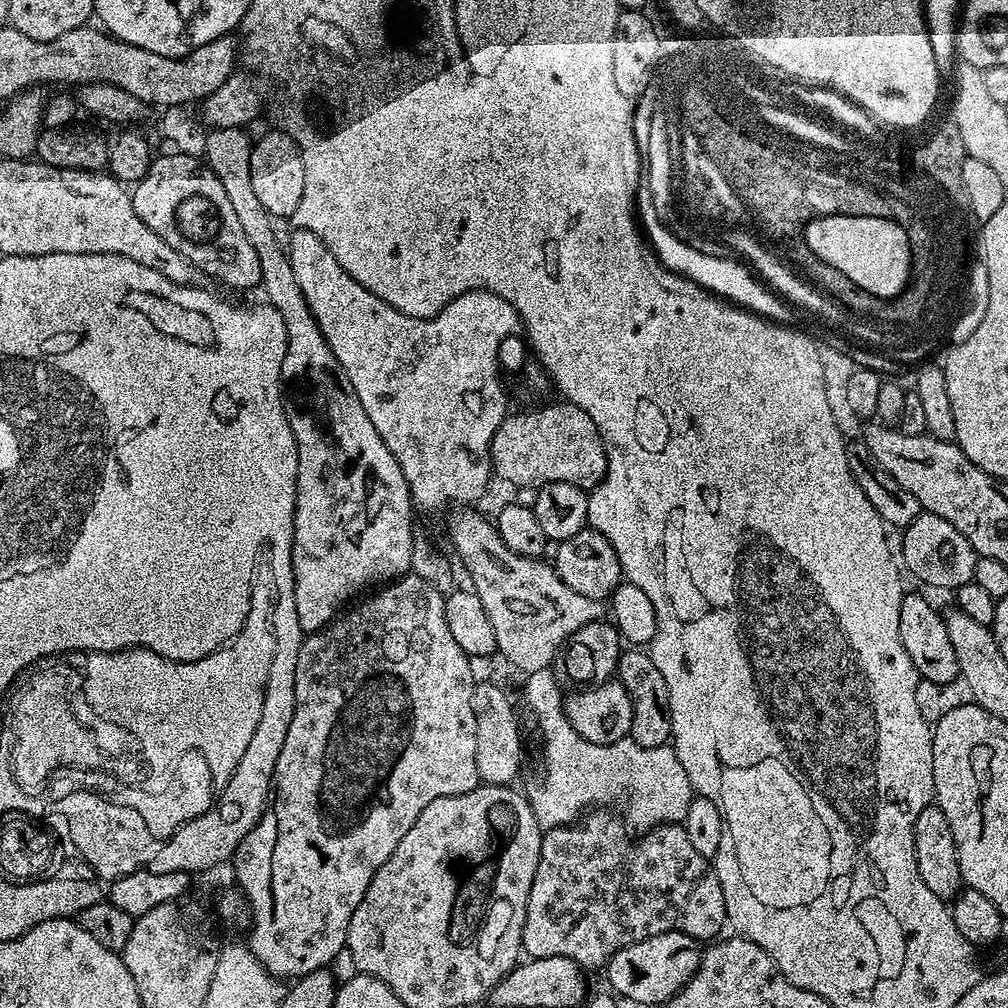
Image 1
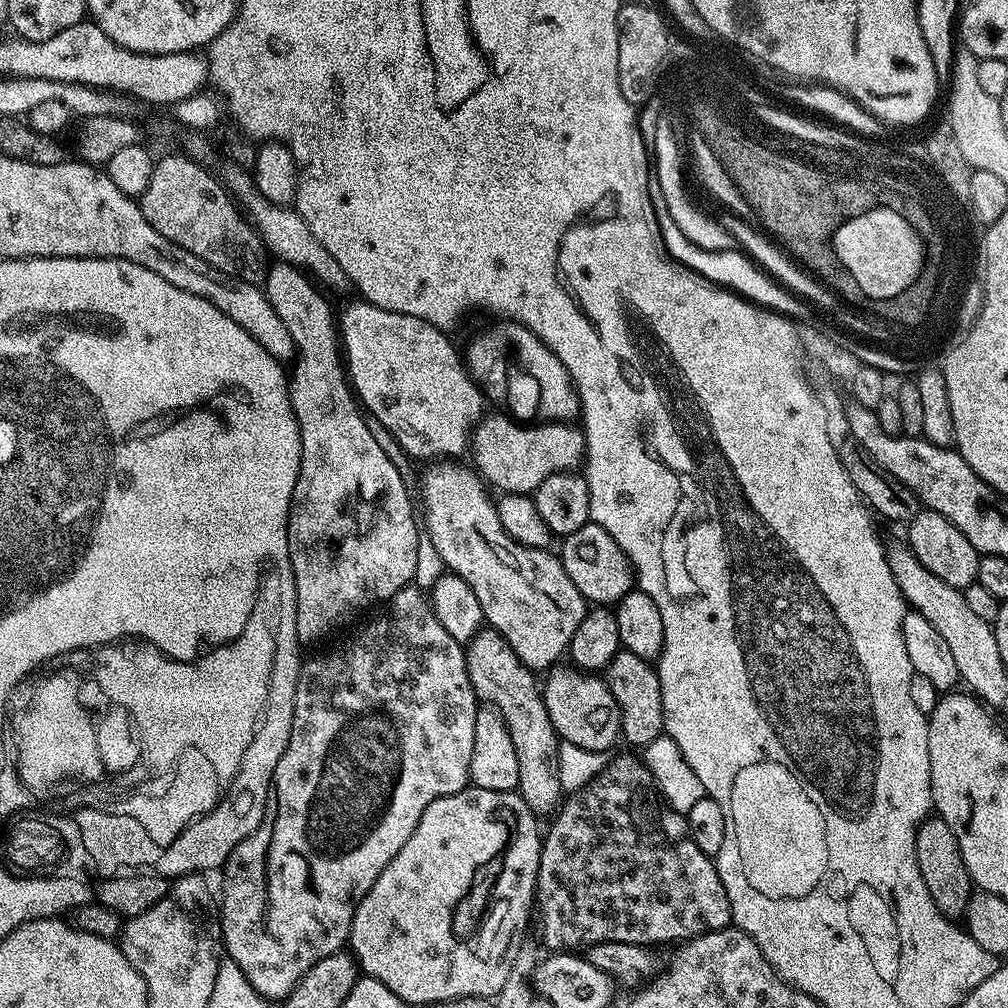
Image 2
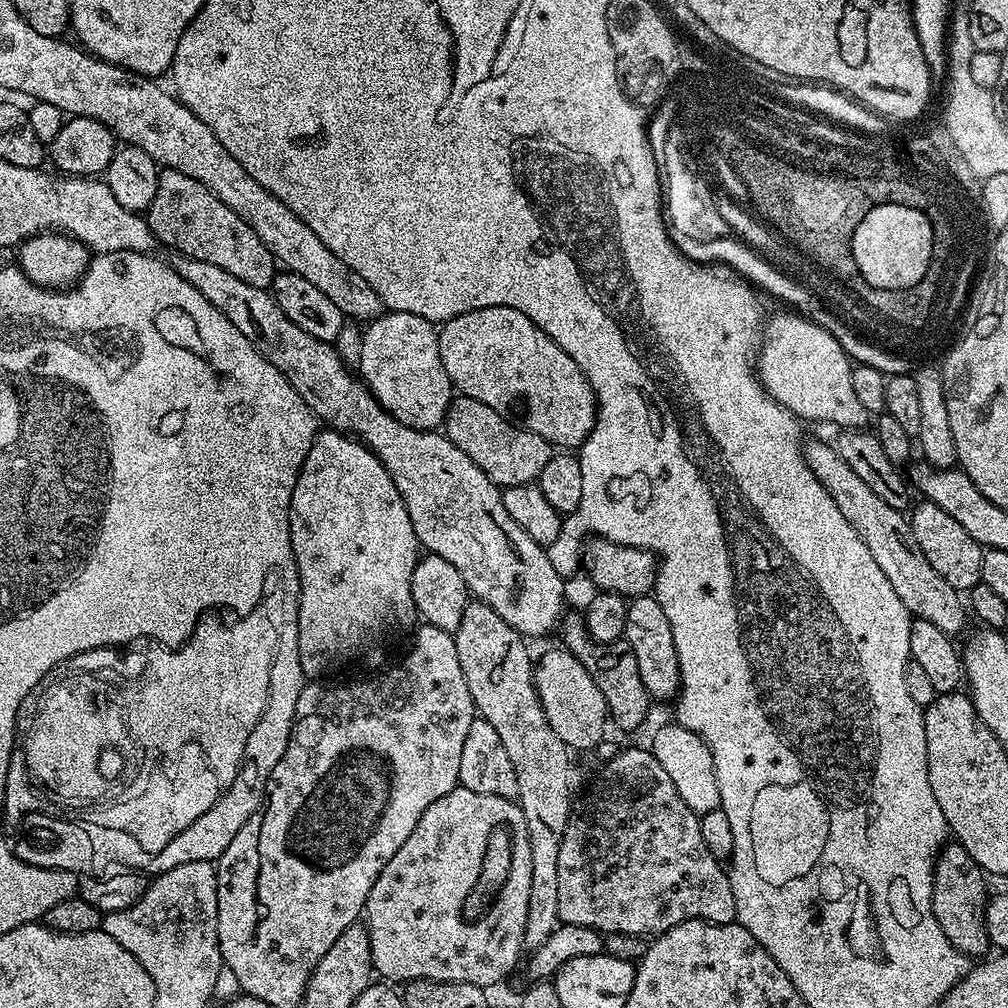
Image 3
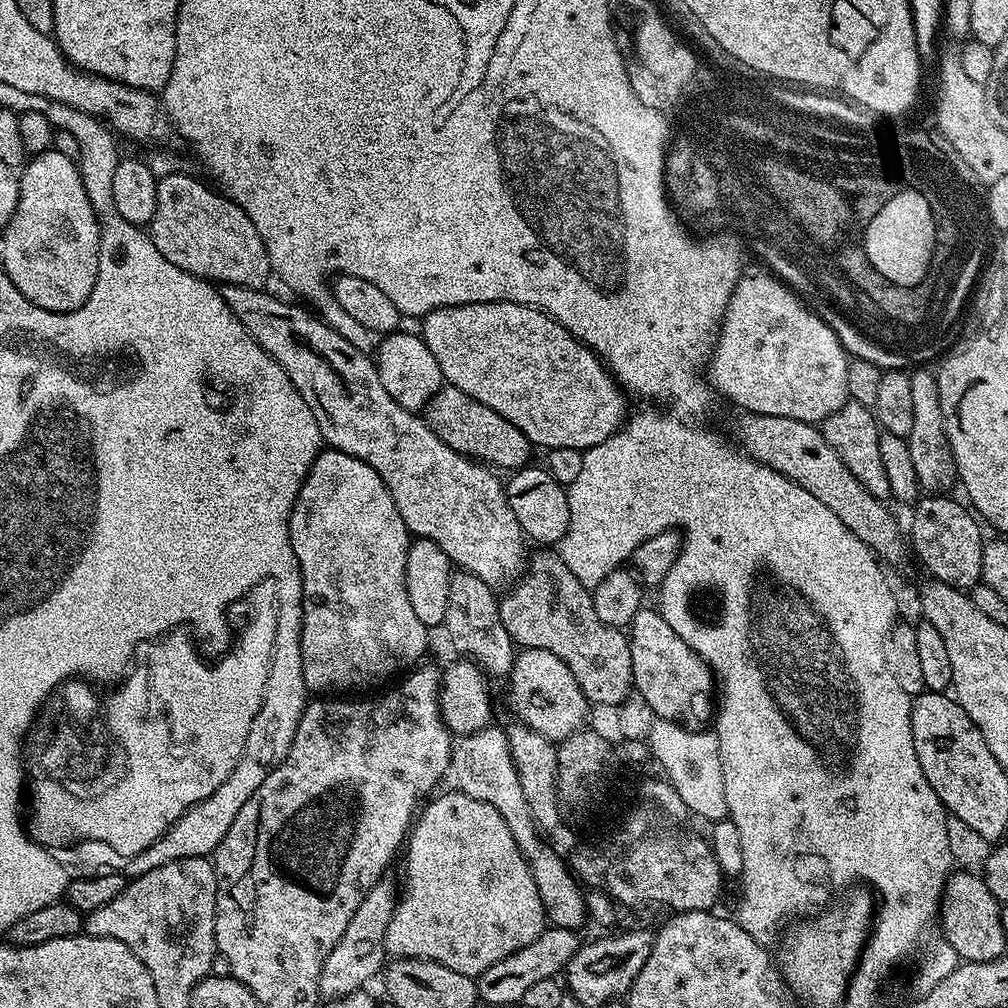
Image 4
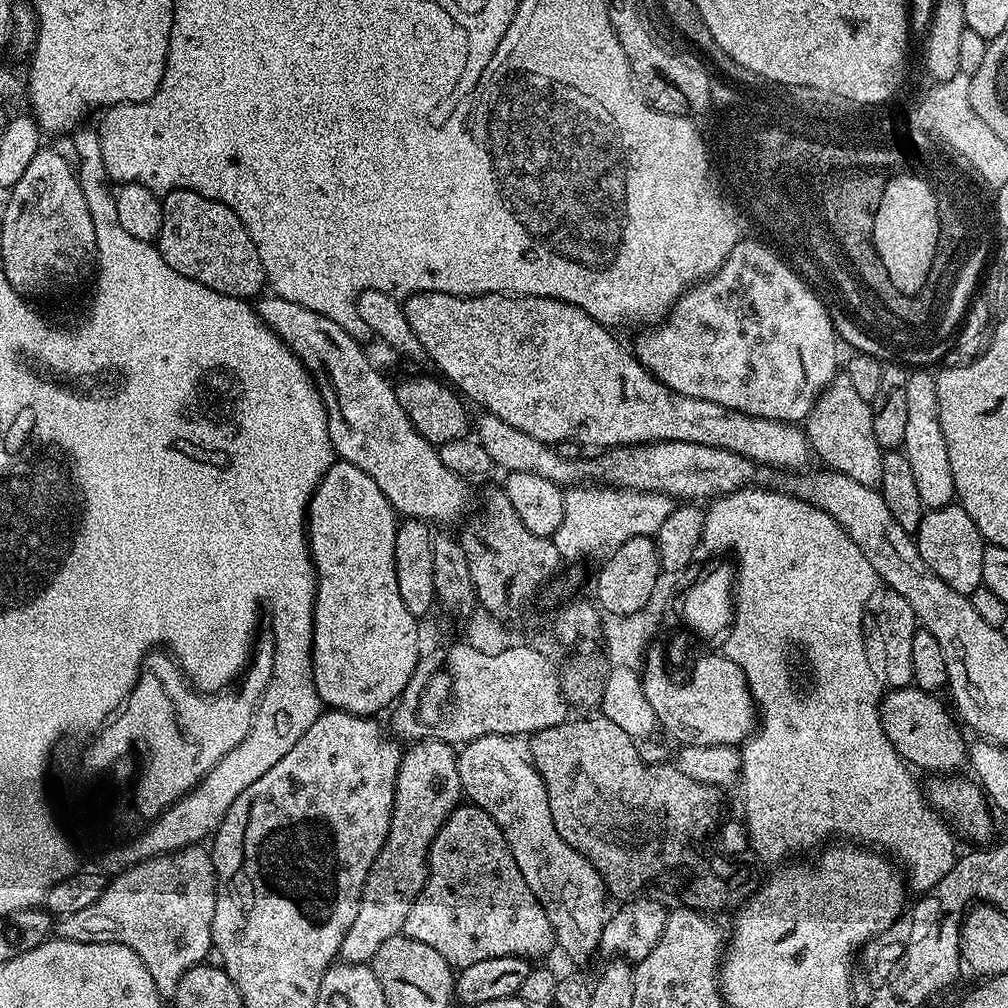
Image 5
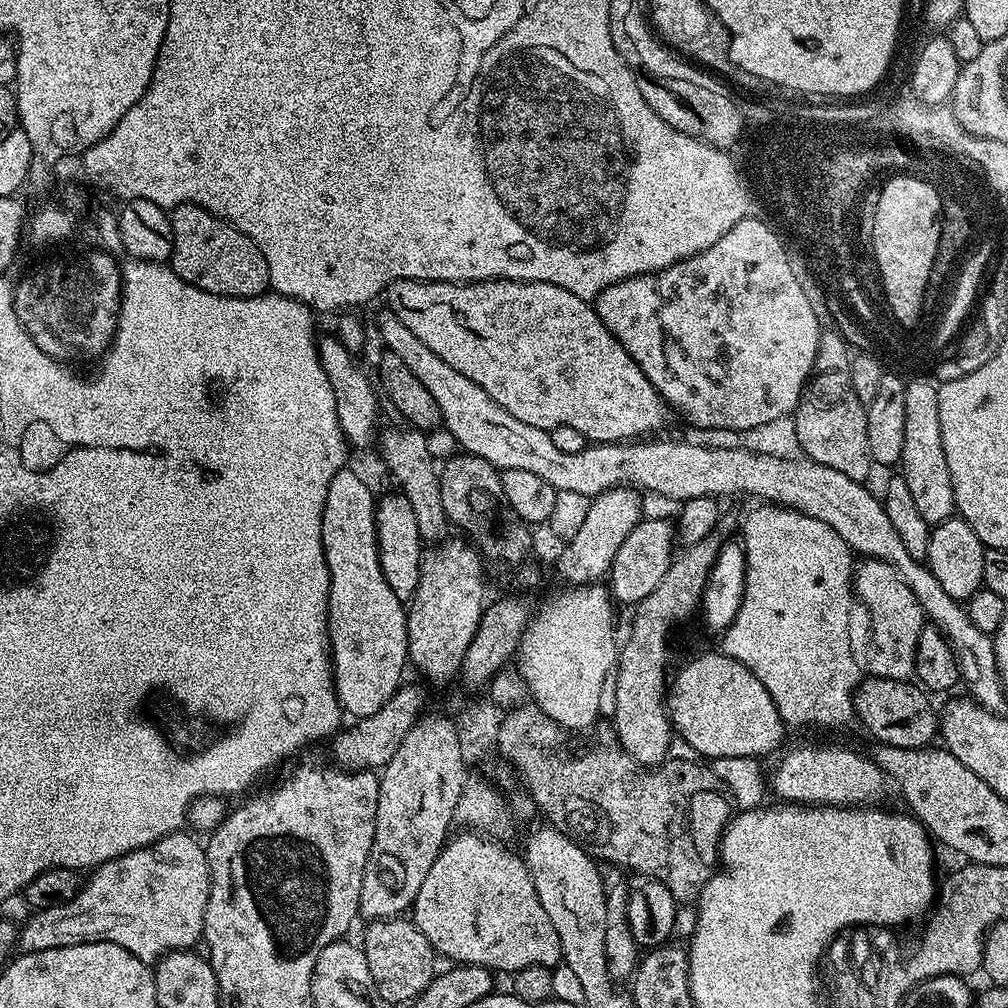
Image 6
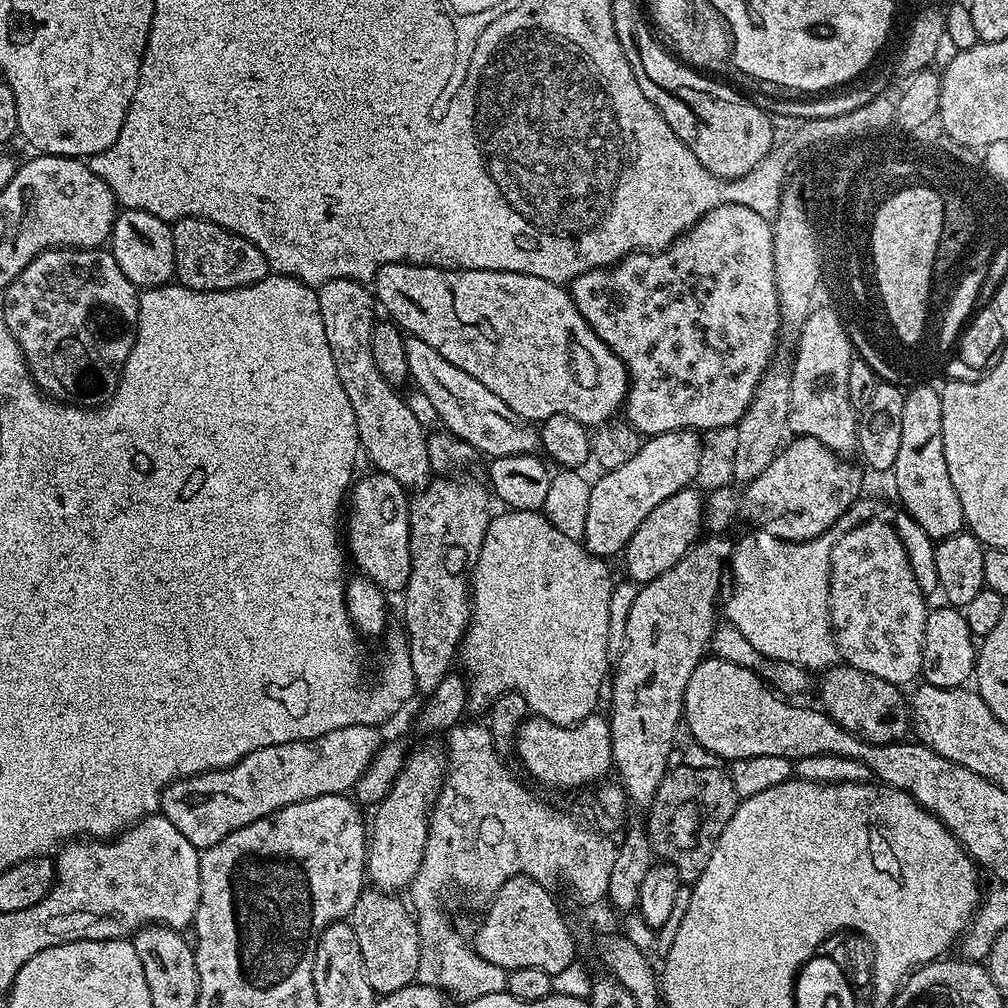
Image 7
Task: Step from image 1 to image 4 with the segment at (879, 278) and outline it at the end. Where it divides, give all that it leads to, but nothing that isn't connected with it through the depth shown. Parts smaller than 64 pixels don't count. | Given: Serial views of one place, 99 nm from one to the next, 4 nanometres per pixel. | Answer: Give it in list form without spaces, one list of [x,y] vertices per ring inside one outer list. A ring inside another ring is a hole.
[[[904,193],[904,196],[893,200],[876,218],[872,228],[869,228],[866,250],[880,271],[891,280],[900,281],[901,284],[910,284],[918,280],[930,258],[928,218],[924,200],[911,193]]]

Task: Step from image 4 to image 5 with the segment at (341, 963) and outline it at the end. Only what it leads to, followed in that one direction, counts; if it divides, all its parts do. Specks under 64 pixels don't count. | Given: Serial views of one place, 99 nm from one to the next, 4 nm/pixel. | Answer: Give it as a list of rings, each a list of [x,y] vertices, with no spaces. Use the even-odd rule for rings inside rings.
[[[425,740],[411,745],[412,748],[403,753],[398,766],[398,778],[394,790],[394,806],[390,818],[390,830],[386,834],[386,842],[366,878],[366,886],[362,890],[362,898],[358,902],[358,914],[350,930],[346,930],[346,938],[342,938],[339,959],[346,964],[368,964],[378,952],[378,946],[386,942],[386,938],[403,933],[406,914],[410,914],[410,906],[424,889],[428,877],[428,851],[438,834],[438,830],[447,822],[448,816],[461,803],[460,779],[458,778],[458,752],[455,747],[441,740]]]

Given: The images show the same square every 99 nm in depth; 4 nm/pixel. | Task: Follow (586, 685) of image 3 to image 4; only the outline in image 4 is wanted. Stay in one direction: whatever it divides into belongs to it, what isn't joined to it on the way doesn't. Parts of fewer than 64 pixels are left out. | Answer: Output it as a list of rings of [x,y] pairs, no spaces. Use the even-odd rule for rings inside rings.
[[[525,648],[512,663],[512,670],[506,677],[508,683],[508,704],[517,721],[530,730],[542,734],[550,741],[561,742],[585,727],[590,705],[582,694],[570,666],[562,662],[550,650]]]

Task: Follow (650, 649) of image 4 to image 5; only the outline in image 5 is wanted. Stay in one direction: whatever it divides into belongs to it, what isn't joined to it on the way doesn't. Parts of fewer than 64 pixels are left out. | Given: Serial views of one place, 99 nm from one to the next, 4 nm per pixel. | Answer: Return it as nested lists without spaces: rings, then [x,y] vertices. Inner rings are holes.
[[[650,652],[643,657],[640,682],[646,701],[656,715],[657,725],[661,729],[664,727],[680,746],[743,745],[758,723],[758,713],[740,667],[723,654],[704,656],[689,670],[685,680],[679,680],[668,673],[669,665],[661,653],[660,657]]]

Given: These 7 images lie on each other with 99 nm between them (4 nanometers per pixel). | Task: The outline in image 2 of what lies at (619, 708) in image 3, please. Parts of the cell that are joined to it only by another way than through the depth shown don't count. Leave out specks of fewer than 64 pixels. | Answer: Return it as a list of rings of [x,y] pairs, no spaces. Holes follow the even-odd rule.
[[[621,651],[603,669],[602,679],[608,685],[614,702],[620,707],[620,736],[628,744],[647,746],[664,732],[664,711],[660,673],[649,661],[635,656],[633,652]]]

